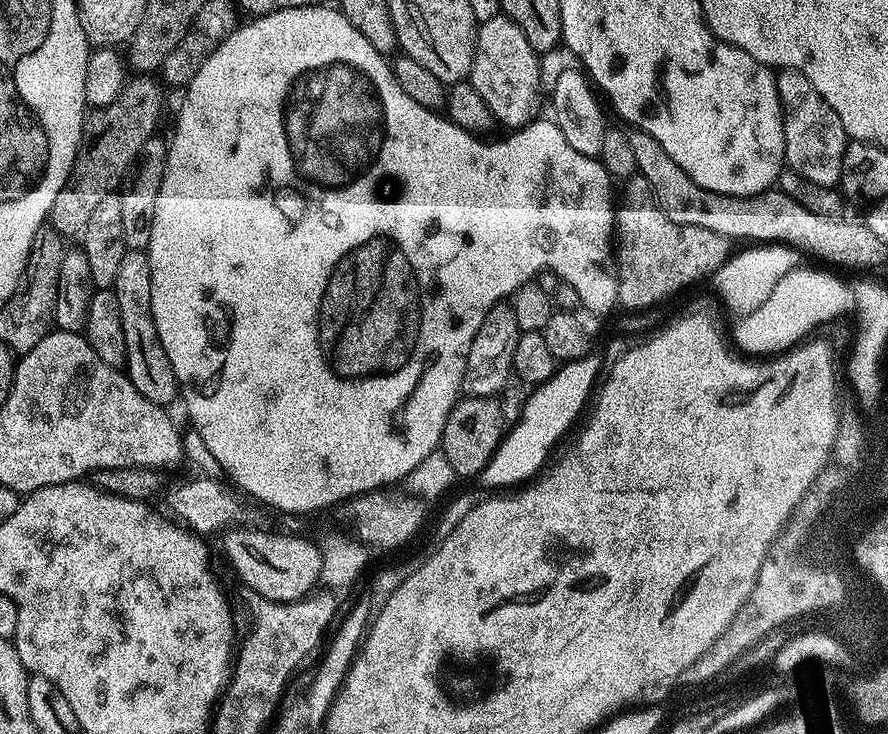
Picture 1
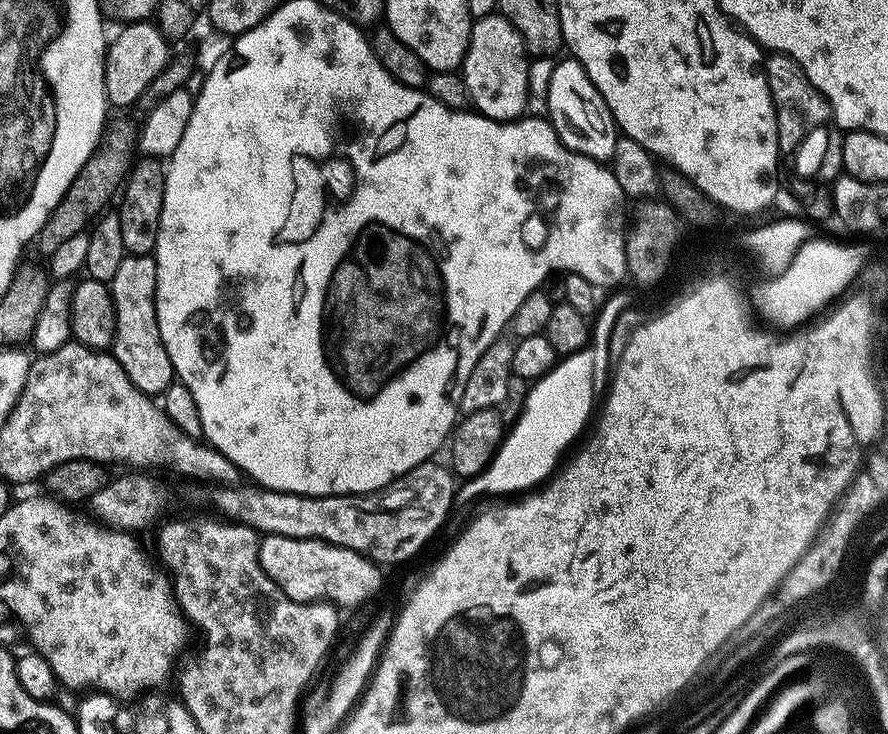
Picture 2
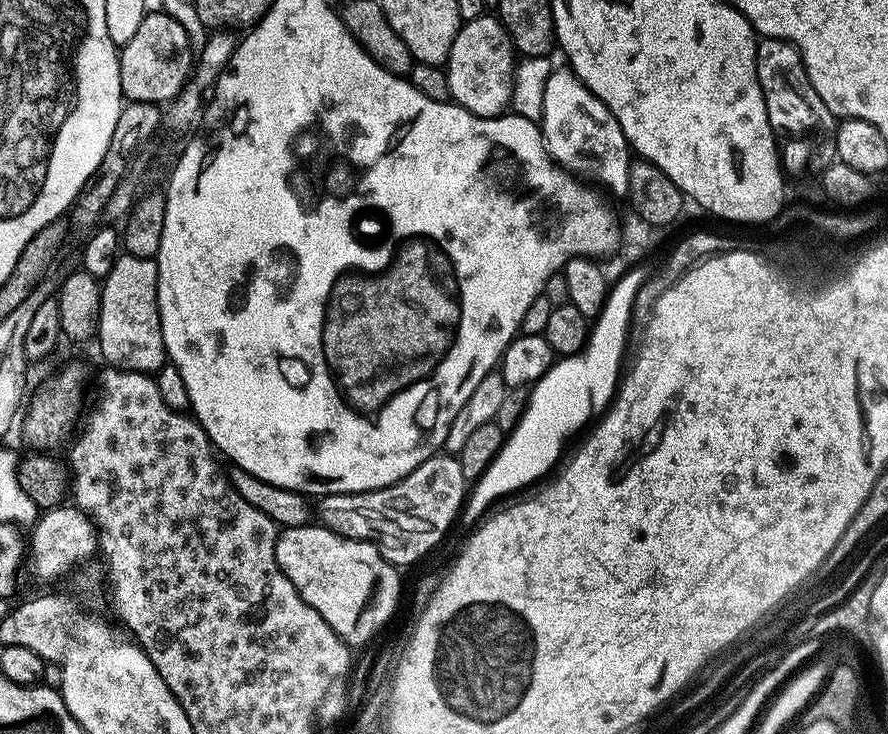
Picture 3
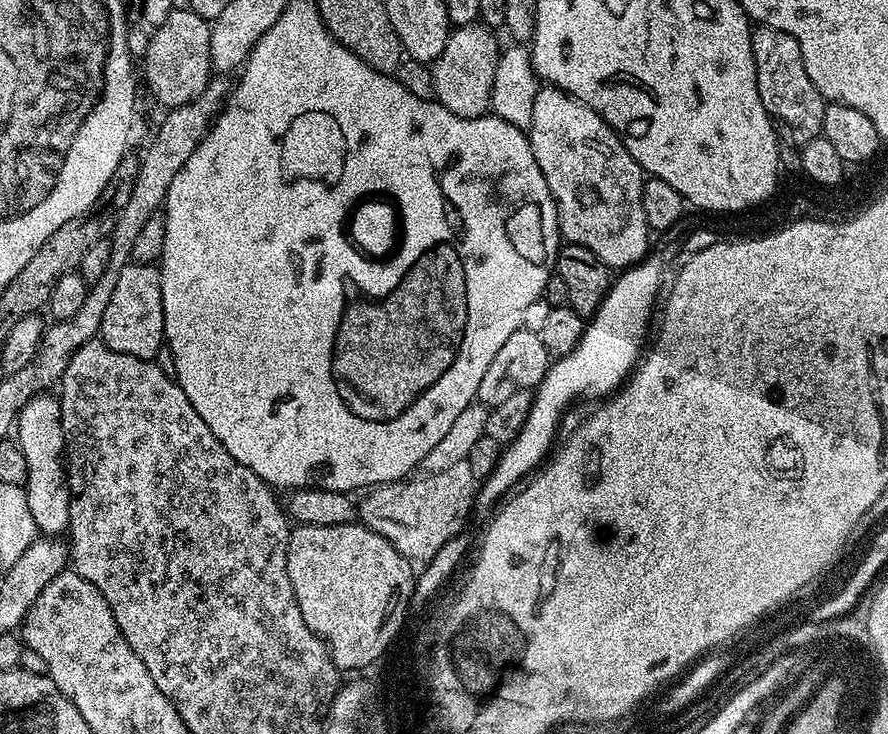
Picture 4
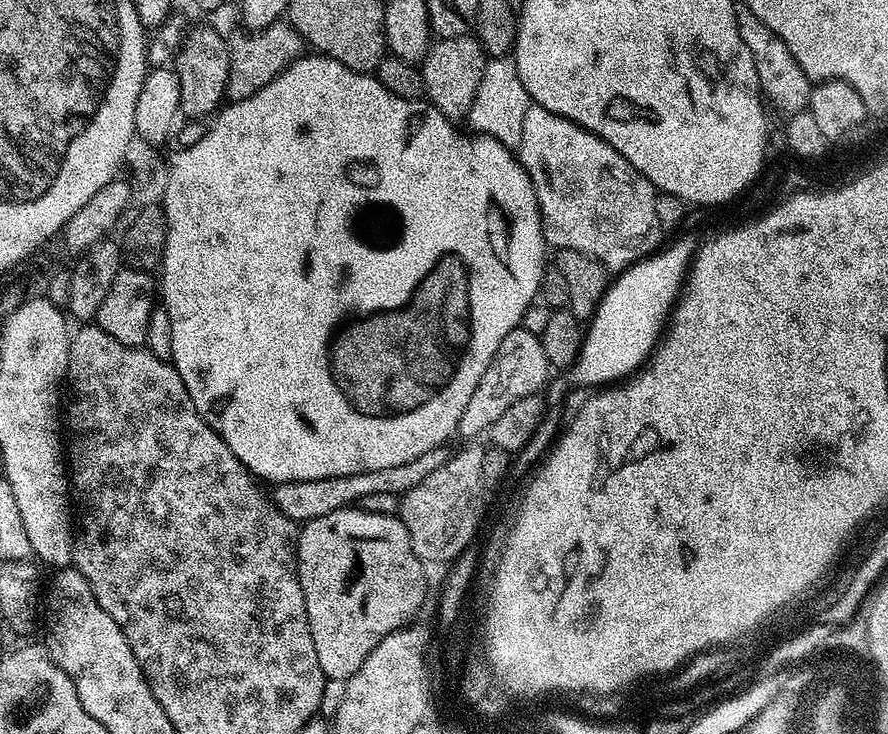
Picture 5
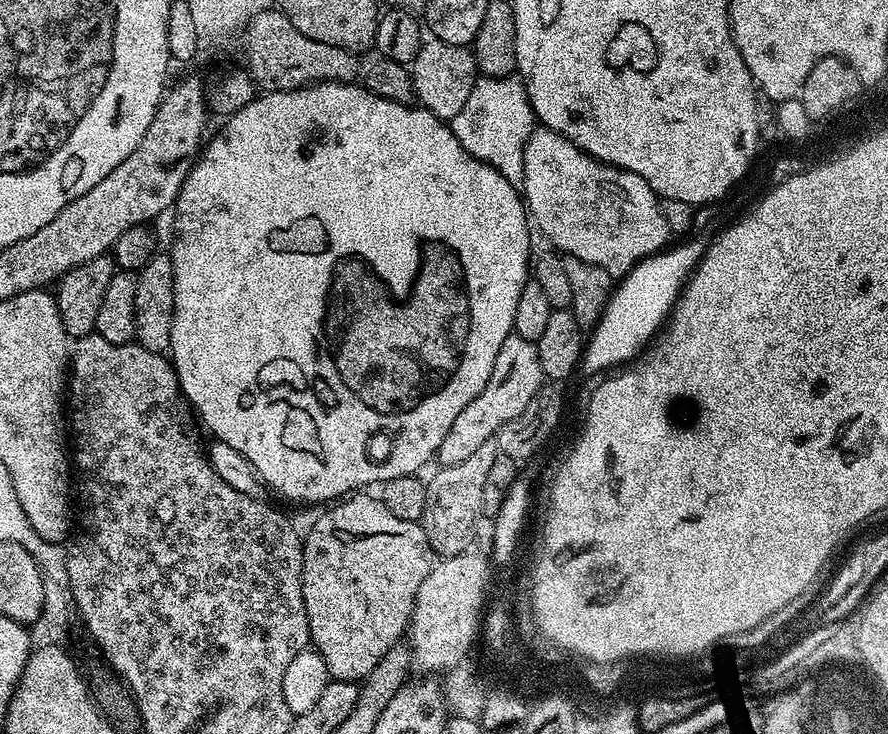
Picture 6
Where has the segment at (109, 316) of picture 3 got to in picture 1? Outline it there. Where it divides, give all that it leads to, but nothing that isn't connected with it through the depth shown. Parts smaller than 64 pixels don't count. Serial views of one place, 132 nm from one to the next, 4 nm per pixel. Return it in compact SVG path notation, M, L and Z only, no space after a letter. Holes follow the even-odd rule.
M128 250L122 254L122 267L112 288L118 298L118 311L122 314L122 334L126 337L126 375L128 381L150 402L161 406L177 403L180 386L176 383L174 366L162 350L162 338L158 338L158 326L154 326L154 314L150 306L150 258L147 251Z

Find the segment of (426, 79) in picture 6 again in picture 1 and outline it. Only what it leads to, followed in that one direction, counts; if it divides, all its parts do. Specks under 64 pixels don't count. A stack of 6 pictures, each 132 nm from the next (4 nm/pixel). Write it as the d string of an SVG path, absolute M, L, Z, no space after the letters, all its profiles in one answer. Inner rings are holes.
M495 16L477 27L470 83L486 98L486 106L490 106L501 125L505 124L505 129L519 130L541 115L540 56L509 16Z

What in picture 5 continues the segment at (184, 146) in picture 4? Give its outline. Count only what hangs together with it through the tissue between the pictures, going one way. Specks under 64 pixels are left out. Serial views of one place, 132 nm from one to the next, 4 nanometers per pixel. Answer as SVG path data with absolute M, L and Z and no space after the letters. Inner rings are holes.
M277 22L256 31L236 30L227 37L229 50L229 78L227 99L235 102L258 94L282 69L294 63L305 51L301 36L287 22Z

